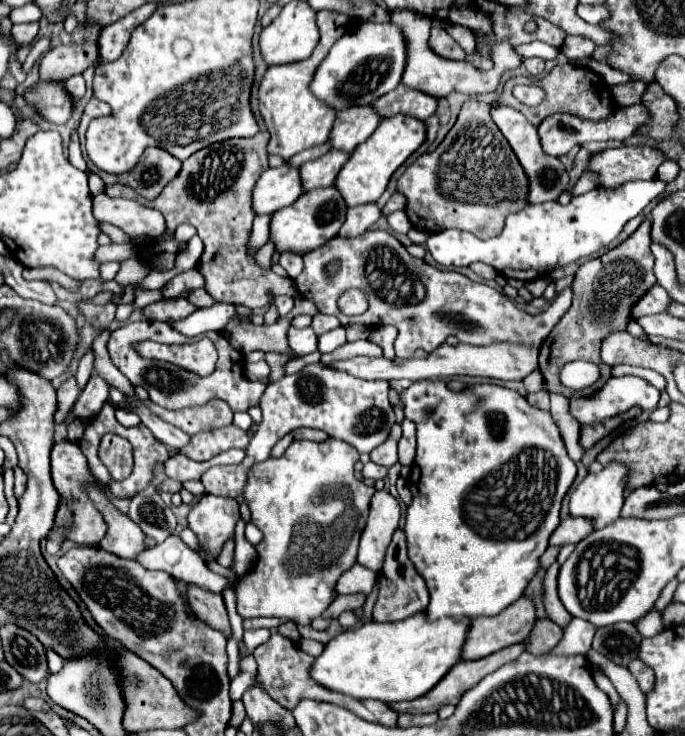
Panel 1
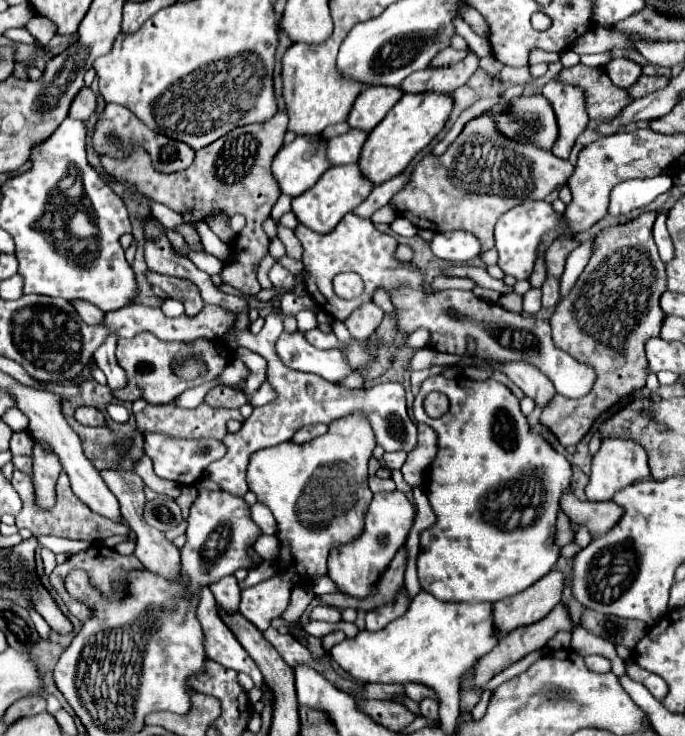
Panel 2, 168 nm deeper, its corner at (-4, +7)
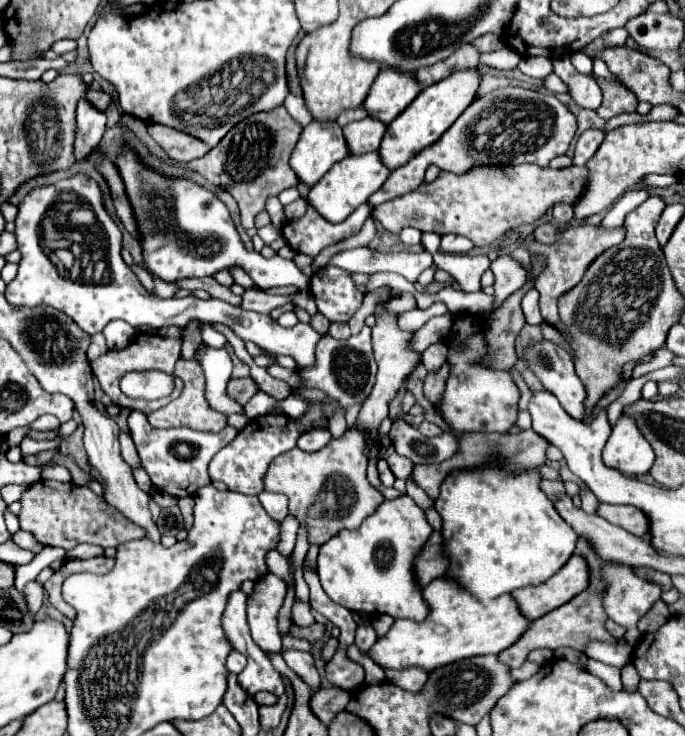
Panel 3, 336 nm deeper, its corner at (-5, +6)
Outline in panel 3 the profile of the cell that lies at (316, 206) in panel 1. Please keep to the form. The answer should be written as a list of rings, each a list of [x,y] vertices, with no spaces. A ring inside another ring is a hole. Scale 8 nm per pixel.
[[[364,153],[364,155],[348,155],[338,165],[334,165],[310,191],[308,201],[320,211],[320,215],[332,223],[346,219],[358,205],[366,203],[372,193],[376,193],[384,181],[390,177],[390,169],[382,163],[378,153]]]

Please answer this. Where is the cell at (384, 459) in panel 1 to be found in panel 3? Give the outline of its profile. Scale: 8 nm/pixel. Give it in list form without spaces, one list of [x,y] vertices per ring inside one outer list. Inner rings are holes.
[[[392,453],[388,459],[388,465],[392,469],[392,473],[396,475],[396,479],[408,479],[412,475],[412,469],[414,469],[414,463],[398,453]]]

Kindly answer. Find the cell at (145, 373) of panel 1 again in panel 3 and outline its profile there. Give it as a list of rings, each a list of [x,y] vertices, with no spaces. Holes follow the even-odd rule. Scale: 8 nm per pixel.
[[[136,333],[134,339],[130,341],[128,347],[120,349],[120,351],[108,351],[104,353],[102,357],[90,361],[90,367],[92,367],[92,373],[96,375],[96,379],[100,381],[104,393],[116,403],[116,405],[122,405],[122,407],[130,407],[130,409],[138,409],[142,413],[150,413],[150,411],[156,411],[160,407],[164,407],[168,401],[176,399],[180,393],[182,393],[182,381],[179,377],[174,375],[174,365],[180,358],[182,339],[174,339],[172,337],[162,337],[162,335],[148,335],[148,333]],[[148,369],[158,369],[158,371],[164,371],[168,375],[174,375],[174,391],[166,397],[166,399],[158,399],[158,401],[146,401],[146,399],[130,399],[126,397],[122,391],[120,391],[120,379],[124,373],[128,371],[148,371]]]

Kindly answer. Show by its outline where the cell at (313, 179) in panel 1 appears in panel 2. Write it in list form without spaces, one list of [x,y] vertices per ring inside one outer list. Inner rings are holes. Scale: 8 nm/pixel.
[[[349,130],[327,142],[327,160],[331,166],[353,164],[359,158],[363,142],[367,140],[367,132]]]

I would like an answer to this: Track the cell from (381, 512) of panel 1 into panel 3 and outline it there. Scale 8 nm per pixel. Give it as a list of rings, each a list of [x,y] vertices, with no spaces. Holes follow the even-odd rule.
[[[408,495],[384,501],[358,529],[342,529],[330,541],[320,545],[318,577],[322,589],[334,603],[350,611],[368,611],[370,615],[374,611],[394,619],[424,621],[430,613],[430,605],[422,597],[422,589],[412,571],[414,559],[432,531],[424,511]]]

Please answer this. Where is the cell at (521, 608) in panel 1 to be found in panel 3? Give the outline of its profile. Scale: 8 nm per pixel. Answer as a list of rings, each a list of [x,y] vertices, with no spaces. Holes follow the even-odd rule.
[[[572,555],[568,563],[548,581],[534,587],[524,587],[514,591],[514,599],[520,605],[520,611],[528,619],[538,619],[550,613],[552,609],[568,603],[572,597],[588,589],[590,571],[582,555]]]

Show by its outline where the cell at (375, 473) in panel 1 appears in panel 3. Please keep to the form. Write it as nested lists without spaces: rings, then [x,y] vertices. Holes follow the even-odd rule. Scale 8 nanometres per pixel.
[[[384,459],[378,461],[378,473],[380,473],[380,481],[382,481],[384,487],[394,485],[394,475],[392,475],[392,471],[390,471],[390,467],[388,467],[388,463]]]

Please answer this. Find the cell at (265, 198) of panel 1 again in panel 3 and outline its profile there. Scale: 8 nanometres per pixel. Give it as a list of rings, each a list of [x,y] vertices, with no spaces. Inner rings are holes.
[[[312,121],[304,127],[294,155],[290,157],[290,165],[294,167],[296,175],[300,175],[300,181],[312,187],[348,153],[350,151],[342,127],[336,121]]]

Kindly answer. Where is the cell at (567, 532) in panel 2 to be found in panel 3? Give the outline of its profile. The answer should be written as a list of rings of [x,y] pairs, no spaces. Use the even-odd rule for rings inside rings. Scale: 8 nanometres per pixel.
[[[542,479],[540,483],[542,483],[542,491],[544,491],[546,495],[550,495],[550,499],[554,499],[554,497],[560,495],[560,493],[564,493],[562,481],[548,481],[548,479]]]

